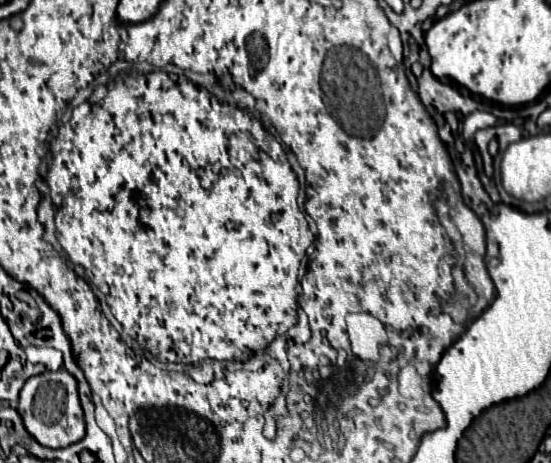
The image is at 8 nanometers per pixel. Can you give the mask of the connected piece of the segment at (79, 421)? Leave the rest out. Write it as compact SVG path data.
M66 369L44 371L40 375L30 377L20 391L18 411L24 419L28 433L44 447L68 447L80 441L86 433L84 413L78 399L78 381L74 381L74 377Z

